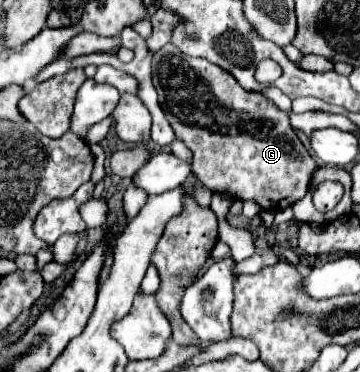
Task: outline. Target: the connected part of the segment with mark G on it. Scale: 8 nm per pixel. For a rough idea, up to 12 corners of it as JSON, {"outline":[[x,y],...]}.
{"outline":[[216,64],[152,82],[212,192],[288,208],[316,162],[288,114]]}

